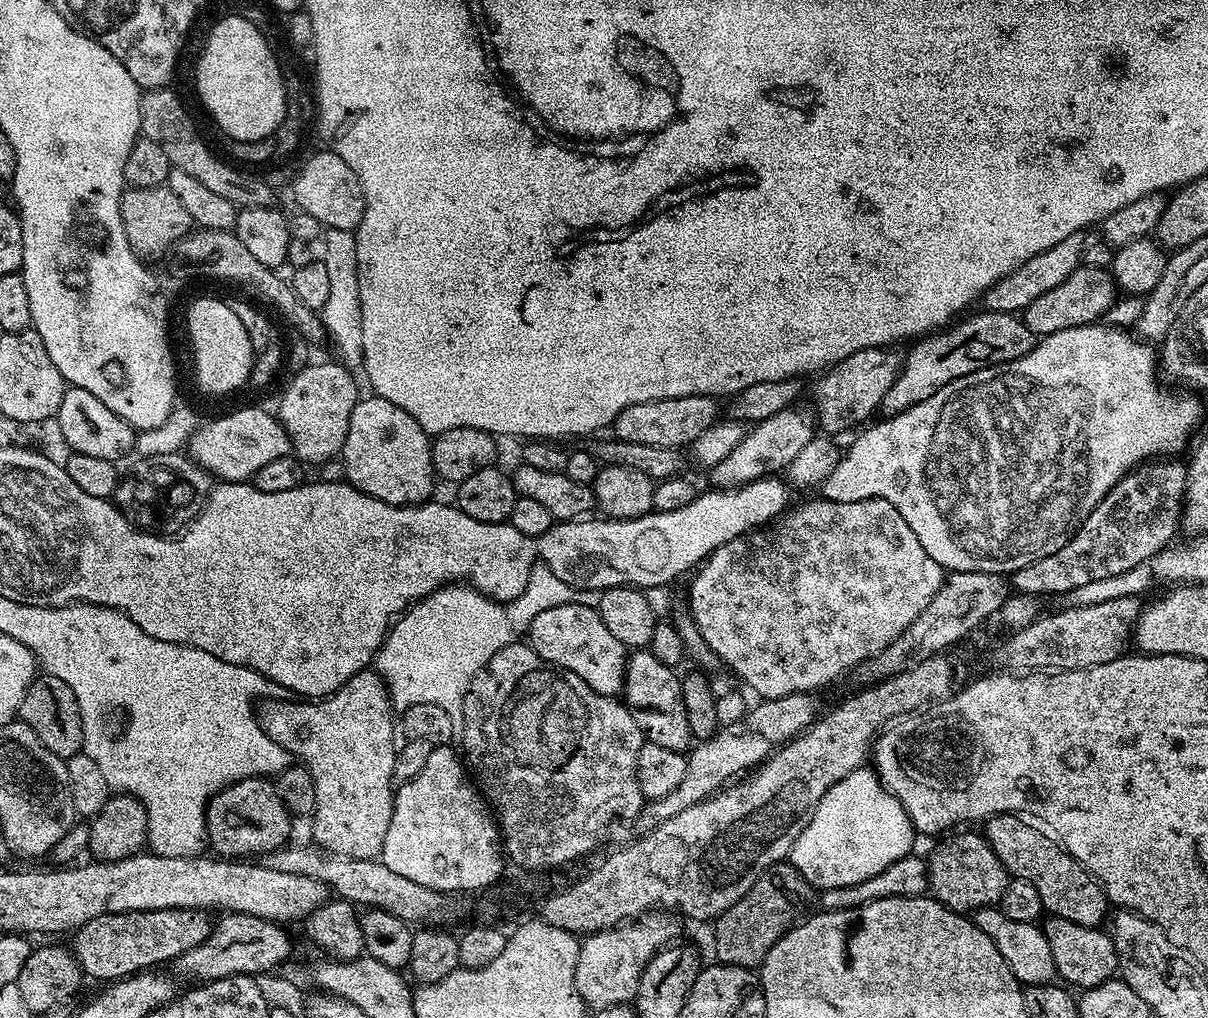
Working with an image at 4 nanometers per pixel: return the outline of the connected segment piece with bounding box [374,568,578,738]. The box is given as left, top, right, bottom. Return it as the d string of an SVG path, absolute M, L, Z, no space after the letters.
M544 568L532 573L526 590L513 600L491 600L481 594L477 588L470 588L461 582L437 588L426 598L413 604L395 624L388 630L384 638L384 645L376 652L374 661L375 671L384 678L384 685L388 687L388 694L392 698L393 709L403 710L419 704L433 704L442 706L446 714L450 714L450 726L453 737L464 735L464 699L468 693L470 682L506 646L517 643L527 633L529 626L542 614L542 610L550 610L554 606L573 603L577 599L577 589L566 586L562 578L557 578L554 570Z

